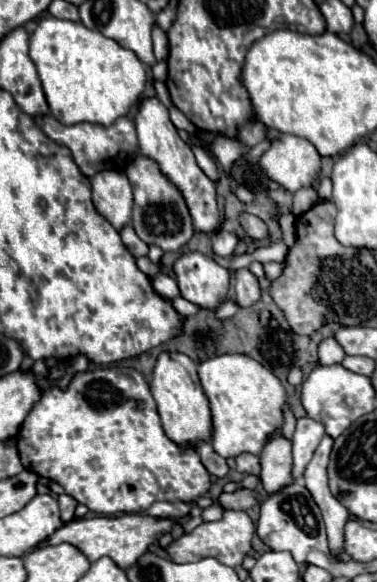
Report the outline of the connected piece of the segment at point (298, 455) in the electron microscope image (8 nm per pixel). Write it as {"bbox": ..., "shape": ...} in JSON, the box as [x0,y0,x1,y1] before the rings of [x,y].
{"bbox":[293,417,325,479],"shape":[[[301,417],[297,419],[297,429],[293,433],[293,479],[299,479],[307,467],[307,463],[311,461],[311,455],[315,451],[315,447],[319,445],[321,437],[325,435],[325,427],[309,417]]]}

